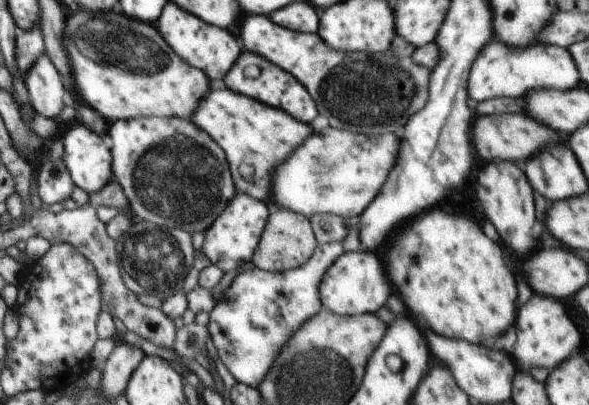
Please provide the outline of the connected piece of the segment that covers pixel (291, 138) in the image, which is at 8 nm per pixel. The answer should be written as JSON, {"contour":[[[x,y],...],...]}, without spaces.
{"contour":[[[224,85],[217,90],[209,90],[201,98],[199,108],[191,120],[195,126],[199,126],[199,130],[207,132],[223,148],[237,190],[259,198],[266,205],[273,202],[267,196],[269,174],[279,162],[285,162],[285,158],[303,142],[303,138],[307,138],[307,134],[311,134],[309,122],[301,124],[299,120],[293,120],[291,114],[229,90]]]}

